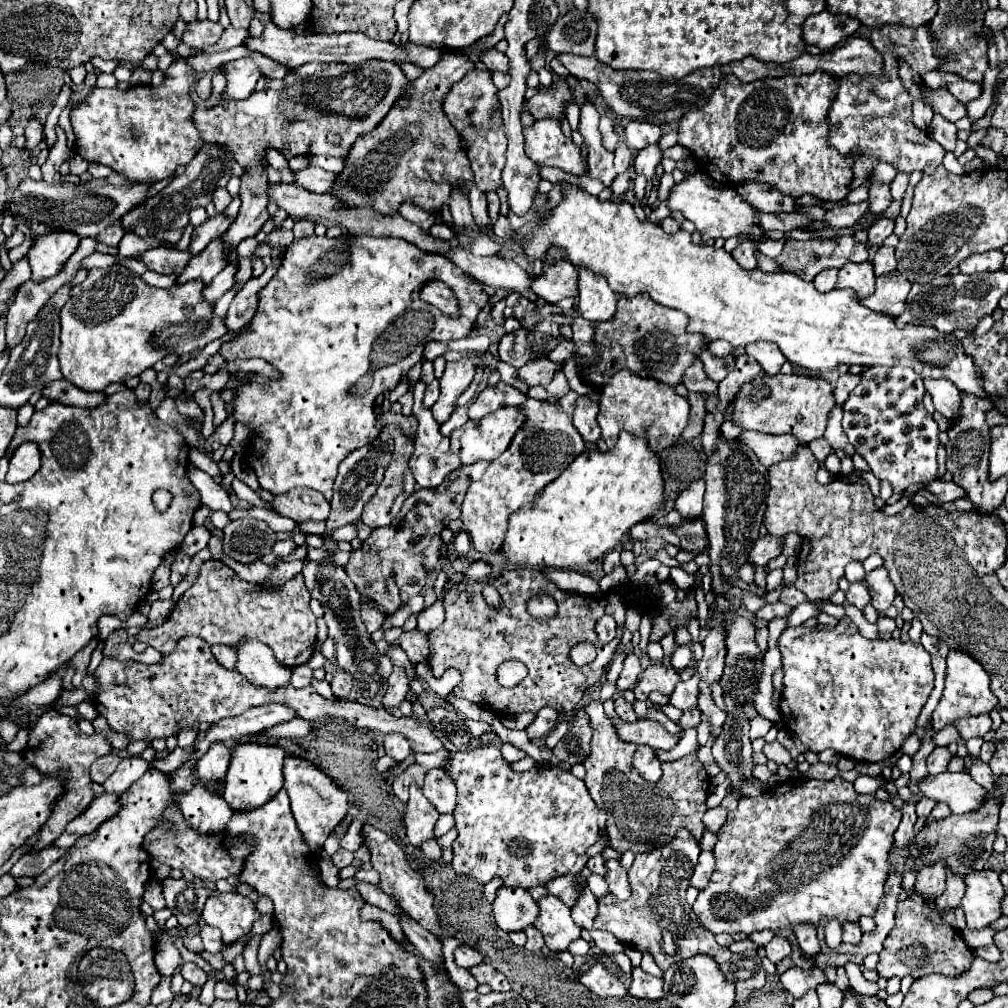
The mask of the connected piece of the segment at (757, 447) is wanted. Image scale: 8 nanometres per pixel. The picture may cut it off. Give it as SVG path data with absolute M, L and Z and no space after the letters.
M744 431L740 435L740 441L748 445L758 461L766 467L780 463L788 457L792 457L800 445L800 441L794 435L766 435L766 433L756 433L756 431Z

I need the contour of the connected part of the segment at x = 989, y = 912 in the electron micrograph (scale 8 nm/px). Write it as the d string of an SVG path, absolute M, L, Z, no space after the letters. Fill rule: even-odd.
M996 871L970 873L964 877L966 893L962 897L960 909L966 915L970 929L984 929L1000 917L1000 901L1004 897L1004 887Z

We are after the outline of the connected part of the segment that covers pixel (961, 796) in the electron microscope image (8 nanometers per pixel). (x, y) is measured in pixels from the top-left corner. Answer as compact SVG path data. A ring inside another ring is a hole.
M946 771L940 775L930 775L926 781L920 783L920 791L928 799L946 803L956 815L976 811L988 797L988 791L980 787L964 771L962 773Z

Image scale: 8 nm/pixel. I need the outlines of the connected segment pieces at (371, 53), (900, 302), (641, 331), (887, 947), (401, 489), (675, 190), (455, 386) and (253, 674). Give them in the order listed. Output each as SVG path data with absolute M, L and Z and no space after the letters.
M258 17L262 23L266 23L266 29L262 31L260 37L256 39L248 39L244 45L250 51L258 51L266 57L272 57L288 67L298 67L304 65L308 61L322 61L322 63L362 63L368 59L382 59L382 61L412 61L416 65L420 65L422 69L428 69L432 65L436 65L436 61L440 61L442 51L440 49L432 49L432 47L424 47L424 45L404 45L402 49L396 47L390 41L372 41L370 37L366 37L360 31L346 31L346 33L316 33L316 35L298 35L290 29L280 29L276 25L272 25L270 17Z
M898 271L880 275L876 279L876 291L862 299L860 303L876 313L898 317L904 311L904 301L910 291L910 281L902 277Z
M640 293L634 297L620 297L618 299L618 311L616 317L608 323L596 323L596 335L594 335L594 343L598 347L600 353L600 361L598 365L584 369L584 375L590 379L590 385L594 385L596 389L600 389L604 385L602 375L612 375L612 371L618 369L628 369L640 377L652 377L660 383L666 383L670 387L678 385L682 381L682 375L686 371L686 367L690 367L696 359L696 355L702 349L702 335L696 333L686 333L684 329L686 325L686 317L684 313L676 313L676 309L664 309L662 305L656 305L648 295Z
M912 895L904 901L898 901L896 923L884 941L884 949L880 951L880 963L876 971L884 979L890 979L894 975L912 975L914 979L920 979L930 973L956 977L964 973L964 969L968 969L968 961L972 961L972 951L962 941L960 933L954 927L950 927L934 909L926 907L922 897Z
M388 425L388 433L390 433L390 437L394 441L392 461L386 467L384 479L378 483L374 497L364 505L364 513L362 513L362 523L368 525L368 527L372 527L372 529L382 527L382 525L390 525L392 519L398 515L402 503L416 491L416 481L414 481L412 471L408 467L408 459L410 459L412 451L414 451L414 445L412 445L412 441L408 437L404 437L404 433L402 433L402 429L398 425Z
M694 173L688 175L682 183L672 187L670 193L670 209L678 209L684 213L688 221L696 225L696 231L702 235L702 241L714 241L718 237L740 237L746 235L750 241L762 241L766 239L766 233L758 221L758 211L746 203L734 187L720 185L706 177L706 173Z
M462 357L458 361L448 361L444 375L440 379L440 399L432 407L434 419L438 423L448 421L448 417L454 411L454 403L460 397L460 393L466 391L466 387L472 383L476 373L476 363L470 357Z
M242 641L236 649L236 655L236 671L242 673L248 681L252 681L252 685L274 691L276 687L290 681L290 669L280 665L272 649L260 641Z

